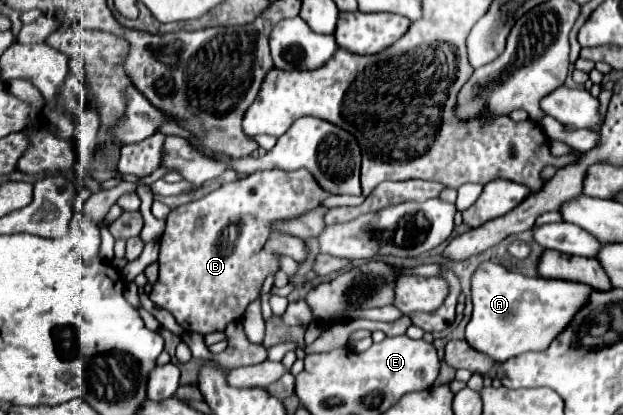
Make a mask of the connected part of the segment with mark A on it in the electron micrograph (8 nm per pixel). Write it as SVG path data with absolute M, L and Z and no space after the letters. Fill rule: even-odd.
M490 261L480 263L472 275L474 313L466 325L466 341L498 363L526 351L544 351L552 343L552 337L558 337L560 329L572 321L576 309L588 301L588 293L592 291L584 283L526 277Z

